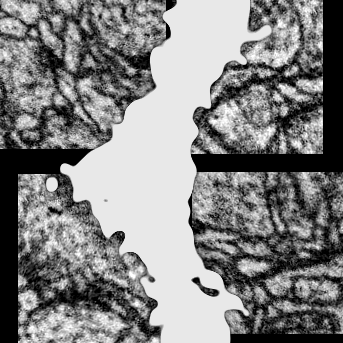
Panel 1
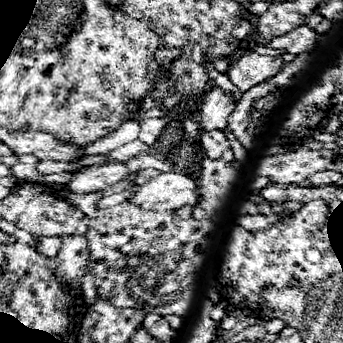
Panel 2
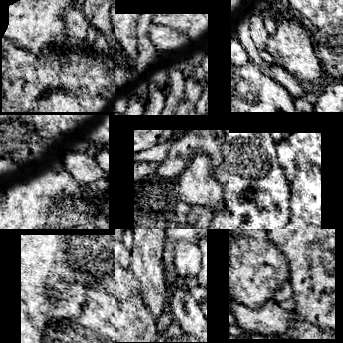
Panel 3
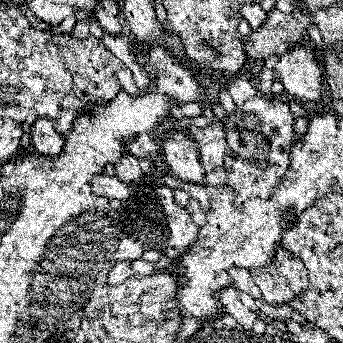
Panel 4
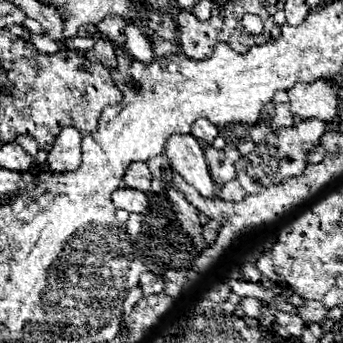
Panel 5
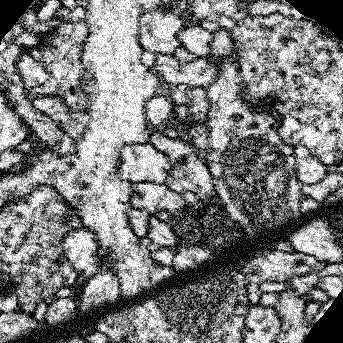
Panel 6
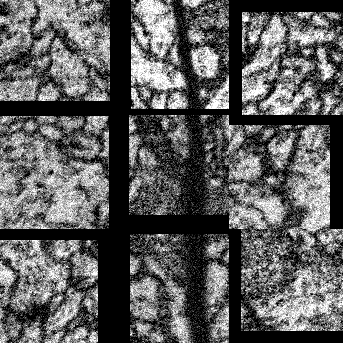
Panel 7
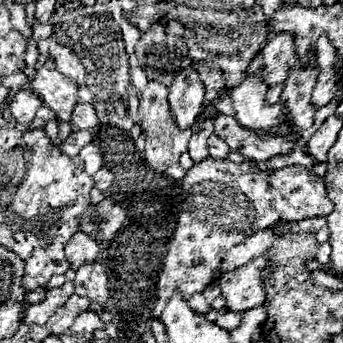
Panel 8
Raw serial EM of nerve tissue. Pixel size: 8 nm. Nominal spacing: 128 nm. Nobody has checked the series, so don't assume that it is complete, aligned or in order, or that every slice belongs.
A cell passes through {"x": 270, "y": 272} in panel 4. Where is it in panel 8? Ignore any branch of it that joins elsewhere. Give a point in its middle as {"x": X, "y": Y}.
{"x": 80, "y": 249}

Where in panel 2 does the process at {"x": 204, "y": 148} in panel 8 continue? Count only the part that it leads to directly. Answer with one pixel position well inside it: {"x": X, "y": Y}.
{"x": 216, "y": 107}

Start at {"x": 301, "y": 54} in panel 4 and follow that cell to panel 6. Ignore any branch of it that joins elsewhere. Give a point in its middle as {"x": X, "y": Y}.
{"x": 159, "y": 30}

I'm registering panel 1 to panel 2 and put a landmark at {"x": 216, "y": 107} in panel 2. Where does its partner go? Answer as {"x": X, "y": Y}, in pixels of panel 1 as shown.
{"x": 266, "y": 284}

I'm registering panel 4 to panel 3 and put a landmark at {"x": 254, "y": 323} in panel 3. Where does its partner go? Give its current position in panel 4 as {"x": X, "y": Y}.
{"x": 283, "y": 341}

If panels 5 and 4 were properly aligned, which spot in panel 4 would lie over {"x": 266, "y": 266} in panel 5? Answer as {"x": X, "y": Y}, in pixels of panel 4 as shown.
{"x": 290, "y": 291}

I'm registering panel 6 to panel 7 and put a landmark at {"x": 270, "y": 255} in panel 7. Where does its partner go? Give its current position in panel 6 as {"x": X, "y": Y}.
{"x": 182, "y": 293}

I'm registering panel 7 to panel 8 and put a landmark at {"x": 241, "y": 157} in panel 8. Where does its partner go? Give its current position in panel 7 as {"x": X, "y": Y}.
{"x": 228, "y": 147}

